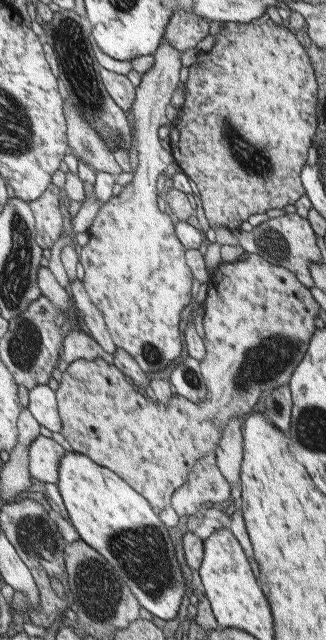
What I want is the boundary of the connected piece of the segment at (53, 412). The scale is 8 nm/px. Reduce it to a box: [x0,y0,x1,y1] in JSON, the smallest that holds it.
[28,385,63,432]

